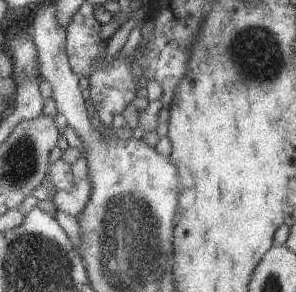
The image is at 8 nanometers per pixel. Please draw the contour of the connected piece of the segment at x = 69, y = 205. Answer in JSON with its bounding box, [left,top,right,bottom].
[52,163,90,217]

